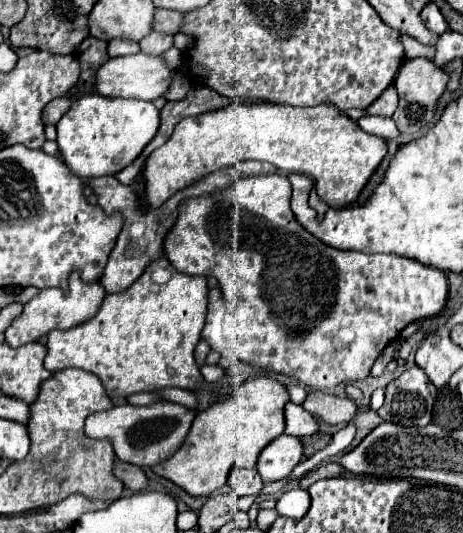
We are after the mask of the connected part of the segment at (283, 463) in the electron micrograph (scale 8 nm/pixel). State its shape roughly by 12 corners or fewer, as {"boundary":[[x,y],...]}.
{"boundary":[[281,434],[261,450],[261,480],[291,474],[303,456],[301,440]]}

